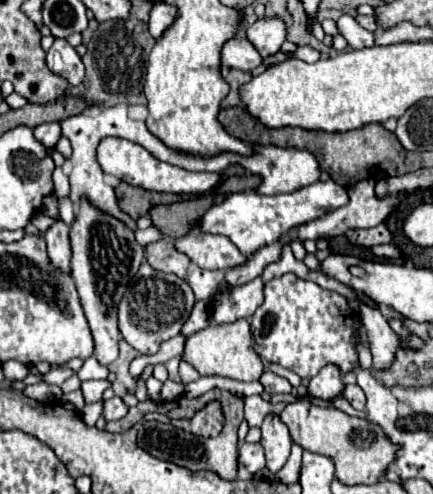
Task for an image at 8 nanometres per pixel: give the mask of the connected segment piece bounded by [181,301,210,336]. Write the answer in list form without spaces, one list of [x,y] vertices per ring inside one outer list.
[[[203,301],[195,303],[189,319],[182,327],[181,332],[187,336],[196,333],[197,331],[208,327],[210,324],[209,308],[203,305]]]

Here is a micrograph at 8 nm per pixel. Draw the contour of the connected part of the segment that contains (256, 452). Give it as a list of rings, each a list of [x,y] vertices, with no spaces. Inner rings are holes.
[[[243,443],[239,445],[239,463],[245,465],[249,473],[257,473],[265,467],[265,455],[261,443]]]

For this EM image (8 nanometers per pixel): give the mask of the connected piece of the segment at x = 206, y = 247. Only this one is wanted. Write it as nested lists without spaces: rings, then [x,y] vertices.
[[[191,233],[175,239],[173,245],[203,269],[227,269],[245,261],[243,253],[223,235]]]

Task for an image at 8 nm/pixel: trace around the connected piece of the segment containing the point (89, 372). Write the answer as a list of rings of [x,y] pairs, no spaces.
[[[91,356],[84,361],[83,366],[77,372],[78,377],[81,381],[90,379],[105,380],[109,375],[108,369],[101,365],[94,356]]]

